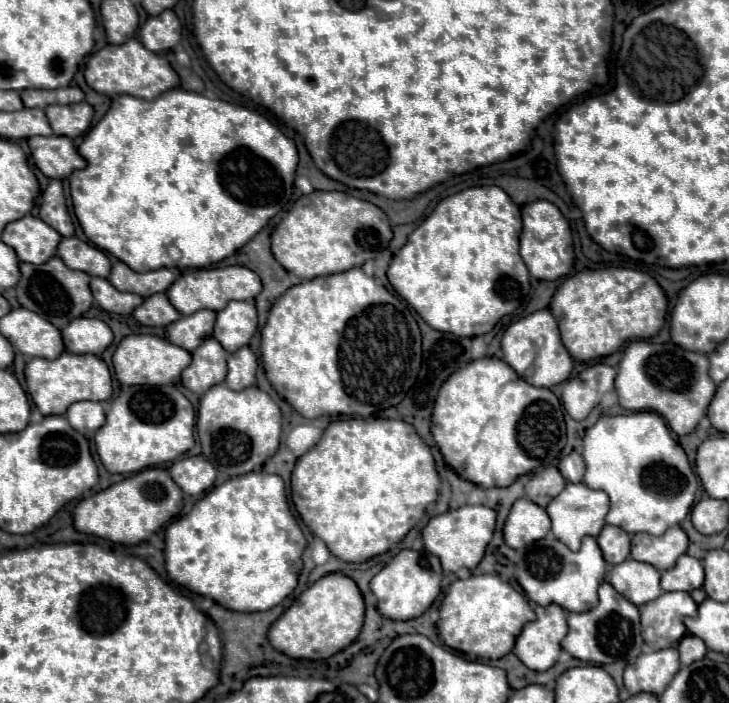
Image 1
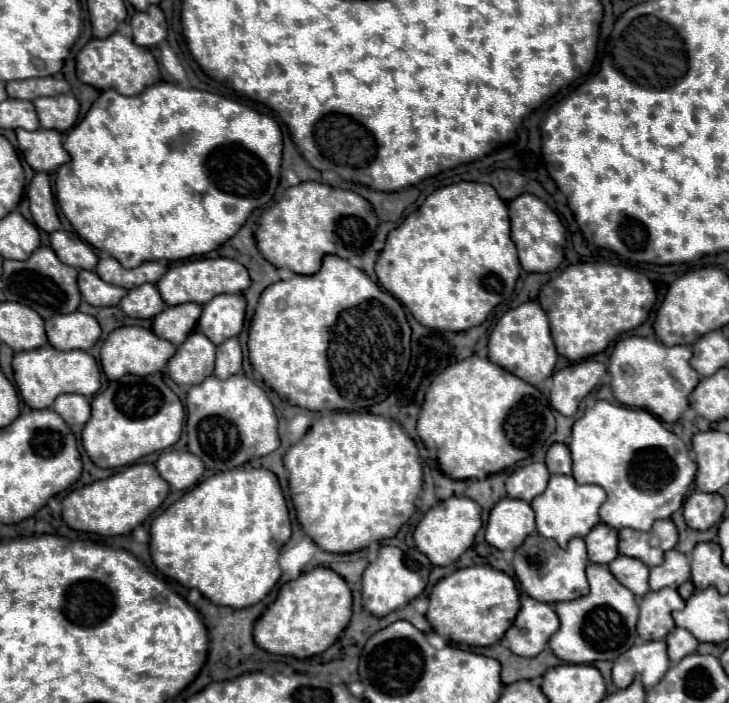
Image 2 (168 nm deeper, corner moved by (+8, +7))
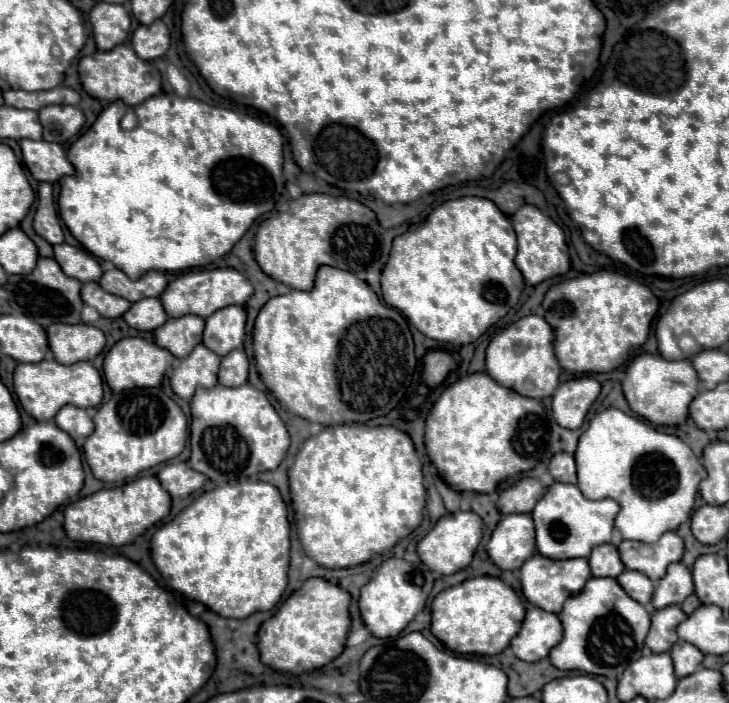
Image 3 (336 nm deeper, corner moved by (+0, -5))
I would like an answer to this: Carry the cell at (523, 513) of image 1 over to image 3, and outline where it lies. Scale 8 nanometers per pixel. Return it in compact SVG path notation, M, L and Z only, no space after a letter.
M528 514L502 516L486 546L490 560L502 570L518 570L536 552L534 524Z

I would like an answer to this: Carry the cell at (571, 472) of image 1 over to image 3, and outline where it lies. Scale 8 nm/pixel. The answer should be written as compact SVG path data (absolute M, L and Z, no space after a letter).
M558 452L552 456L550 466L548 466L552 478L556 482L570 482L576 484L576 462L574 456L566 454L566 452Z

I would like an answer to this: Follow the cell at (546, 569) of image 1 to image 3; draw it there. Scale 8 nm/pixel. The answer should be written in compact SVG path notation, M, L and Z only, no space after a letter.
M538 552L532 558L528 558L524 562L524 566L520 568L520 582L522 582L522 592L524 592L526 600L546 612L552 612L552 614L558 614L562 604L568 600L568 596L578 594L584 588L584 584L590 580L590 576L592 574L590 574L586 558L552 560Z

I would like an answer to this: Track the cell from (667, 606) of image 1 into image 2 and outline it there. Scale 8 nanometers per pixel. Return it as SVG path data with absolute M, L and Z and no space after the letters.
M674 588L648 592L640 604L640 618L636 626L640 638L664 640L664 636L668 636L668 632L674 628L672 612L682 608L684 608L684 600Z

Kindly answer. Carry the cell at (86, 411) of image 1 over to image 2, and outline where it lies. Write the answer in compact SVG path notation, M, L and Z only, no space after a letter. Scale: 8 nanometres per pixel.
M62 394L56 398L54 406L52 406L68 426L74 426L74 424L86 424L88 422L88 416L92 414L92 408L90 408L90 402L80 396L80 394Z

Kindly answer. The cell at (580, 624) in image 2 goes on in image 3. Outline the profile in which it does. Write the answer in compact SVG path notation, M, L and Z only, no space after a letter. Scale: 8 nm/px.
M590 578L576 596L564 602L560 620L564 638L548 656L552 666L558 670L580 670L594 676L620 678L620 672L642 656L650 614L620 588L616 578Z

